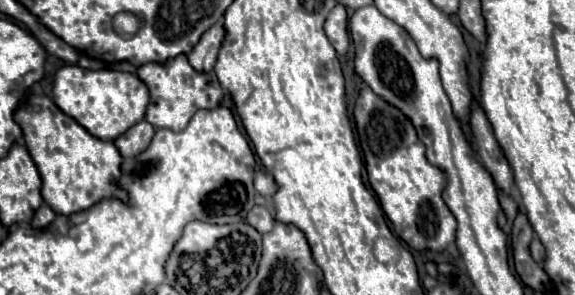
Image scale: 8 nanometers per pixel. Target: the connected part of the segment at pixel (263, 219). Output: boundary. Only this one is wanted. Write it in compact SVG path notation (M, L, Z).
M253 206L247 212L247 222L255 230L259 230L261 234L265 234L265 232L269 232L273 228L273 216L271 216L271 212L265 206Z

